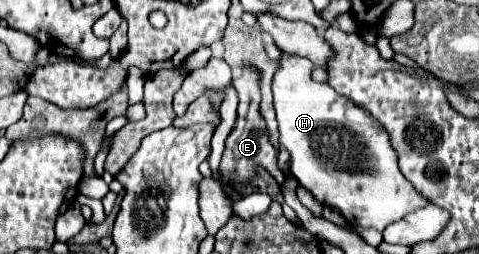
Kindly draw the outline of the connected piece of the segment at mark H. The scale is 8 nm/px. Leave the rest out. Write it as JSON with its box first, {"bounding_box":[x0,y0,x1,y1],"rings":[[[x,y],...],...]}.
{"bounding_box":[273,56,429,232],"rings":[[[281,56],[279,70],[273,78],[273,98],[279,122],[281,146],[291,154],[291,172],[301,186],[305,186],[323,206],[331,206],[341,212],[341,216],[351,226],[375,228],[383,232],[391,222],[401,220],[407,212],[425,208],[429,202],[399,170],[399,156],[391,146],[387,130],[375,118],[367,116],[365,122],[349,122],[345,110],[353,106],[349,98],[337,94],[329,84],[315,82],[311,78],[311,62],[299,56]]]}

